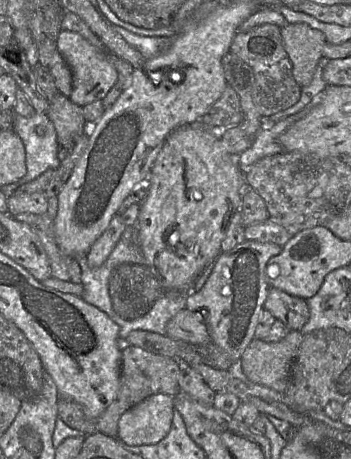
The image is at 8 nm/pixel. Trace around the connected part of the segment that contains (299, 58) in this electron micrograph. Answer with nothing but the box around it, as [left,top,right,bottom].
[280,23,325,87]

